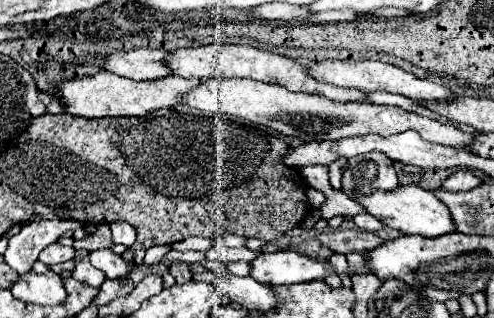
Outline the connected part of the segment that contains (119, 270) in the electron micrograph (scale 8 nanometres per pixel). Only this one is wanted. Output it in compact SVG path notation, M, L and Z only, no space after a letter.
M95 250L89 254L89 260L95 268L105 272L107 278L119 278L131 270L131 266L125 264L123 258L113 250Z

